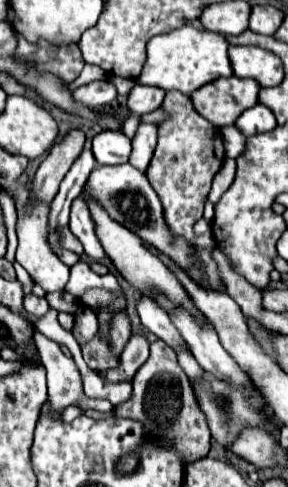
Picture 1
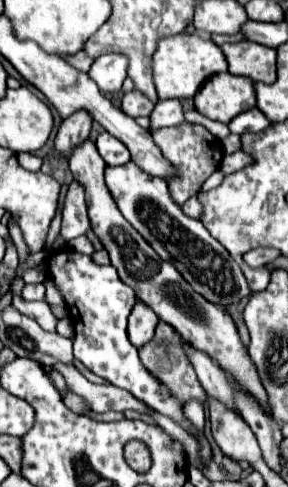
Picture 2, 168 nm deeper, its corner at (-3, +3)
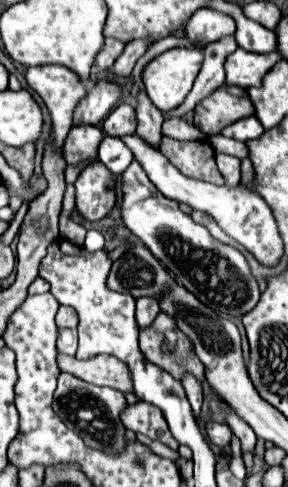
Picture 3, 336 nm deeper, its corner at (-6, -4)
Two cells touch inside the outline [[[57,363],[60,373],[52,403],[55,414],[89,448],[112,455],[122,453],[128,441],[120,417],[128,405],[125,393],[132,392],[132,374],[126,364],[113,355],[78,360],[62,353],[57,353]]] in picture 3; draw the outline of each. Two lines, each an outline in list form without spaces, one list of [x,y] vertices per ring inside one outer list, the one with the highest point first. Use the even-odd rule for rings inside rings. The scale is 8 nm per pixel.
[[[57,353],[60,371],[89,382],[94,386],[111,387],[122,393],[132,392],[132,374],[123,361],[113,355],[97,355],[88,360]]]
[[[67,372],[59,373],[52,408],[63,424],[80,436],[89,448],[112,455],[119,455],[126,449],[128,441],[120,417],[127,405],[125,393],[119,390],[94,386]]]

